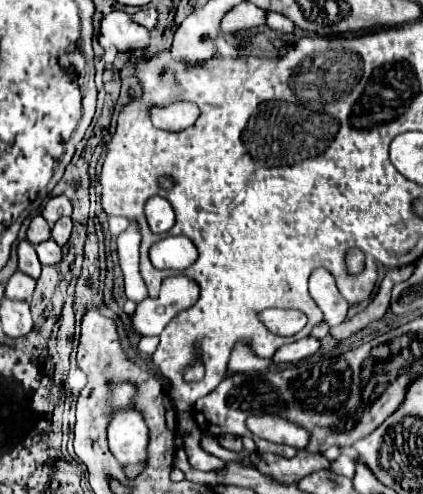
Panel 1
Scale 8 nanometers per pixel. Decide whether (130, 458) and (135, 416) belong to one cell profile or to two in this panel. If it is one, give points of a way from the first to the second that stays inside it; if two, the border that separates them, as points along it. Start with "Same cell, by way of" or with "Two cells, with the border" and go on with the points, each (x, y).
Same cell, by way of (135, 437)

